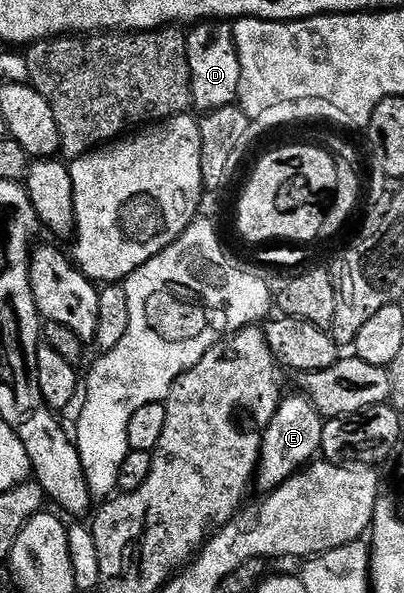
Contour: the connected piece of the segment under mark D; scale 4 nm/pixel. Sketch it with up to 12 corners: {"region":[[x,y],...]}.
{"region":[[199,22],[187,33],[193,109],[235,105],[240,56],[233,25]]}

